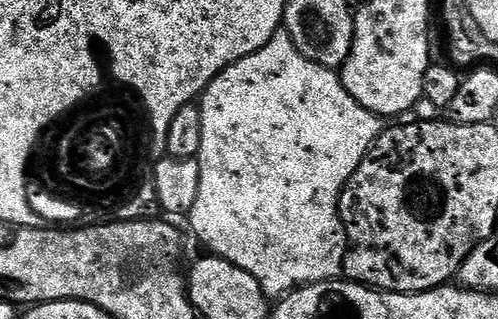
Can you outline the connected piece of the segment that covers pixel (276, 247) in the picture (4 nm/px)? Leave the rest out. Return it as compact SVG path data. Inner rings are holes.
M278 29L276 33L255 53L235 61L227 69L223 69L209 82L209 88L200 96L199 106L203 117L203 145L199 145L196 161L199 165L199 197L195 197L195 205L189 211L187 222L193 231L210 247L214 256L226 259L239 269L251 273L259 281L259 285L270 297L284 297L298 287L308 283L328 283L338 278L345 266L347 240L345 238L345 222L341 220L341 194L347 181L359 169L363 157L371 149L371 145L383 130L382 116L371 113L347 93L340 74L328 67L320 67L312 63L293 43L288 31Z

